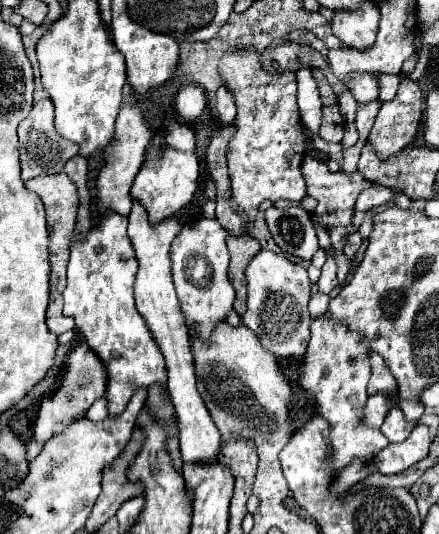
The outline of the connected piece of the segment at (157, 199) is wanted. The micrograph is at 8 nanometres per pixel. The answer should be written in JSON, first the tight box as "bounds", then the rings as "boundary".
{"bounds":[132,119,200,223],"boundary":[[[168,119],[168,149],[164,149],[164,153],[156,157],[156,135],[154,135],[154,141],[148,149],[148,157],[132,185],[132,197],[142,201],[152,223],[156,223],[168,215],[176,215],[186,203],[192,201],[194,191],[198,187],[198,173],[200,165],[194,151],[194,131],[176,119]]]}

